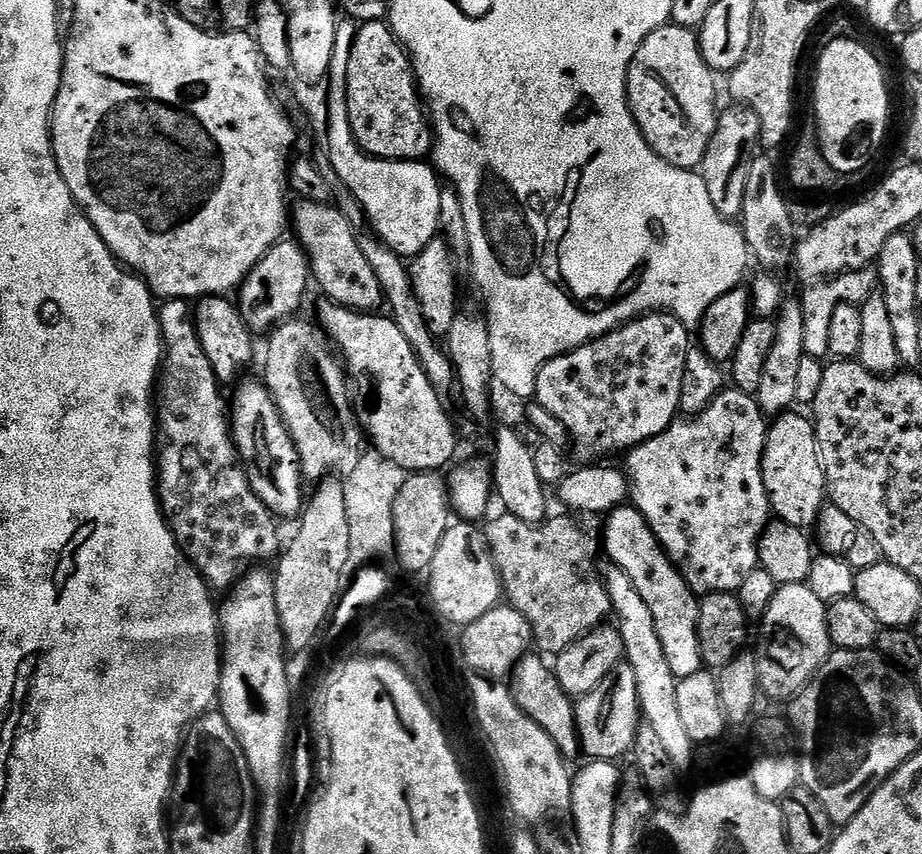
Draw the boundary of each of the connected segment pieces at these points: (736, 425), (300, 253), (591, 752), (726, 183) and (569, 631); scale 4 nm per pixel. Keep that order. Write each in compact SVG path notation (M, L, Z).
M735 386L716 396L714 402L705 412L687 418L677 418L665 432L658 434L652 440L631 449L627 453L628 468L626 475L630 485L631 507L638 509L646 518L650 530L658 538L658 542L664 547L664 553L669 556L672 563L680 571L681 578L688 584L693 592L701 597L710 596L714 592L727 592L729 594L739 593L742 582L750 577L760 562L760 535L764 533L764 527L770 523L770 509L768 507L768 495L766 486L762 482L762 458L764 447L768 437L769 421L766 419L760 404L756 401L755 395L751 392L740 392Z
M292 238L281 239L258 262L238 289L238 307L253 333L267 333L285 320L295 317L310 288L310 265L303 248Z
M626 662L621 663L612 675L605 678L590 694L575 701L576 729L580 735L580 747L588 760L619 761L633 751L636 735L642 725L638 682L634 670Z
M731 106L719 113L716 117L716 129L710 138L710 146L704 155L704 161L698 169L701 178L706 182L706 191L710 194L710 202L714 202L714 210L722 214L725 220L732 222L740 216L742 202L746 198L746 174L748 165L752 163L752 157L757 151L756 140L761 139L760 119L753 108L743 106Z
M500 514L497 520L489 519L488 528L483 529L507 603L517 608L526 618L526 622L530 622L535 647L540 647L541 653L552 652L551 654L565 652L570 645L581 640L587 632L601 627L607 621L604 619L612 616L612 603L604 585L604 573L601 565L596 565L595 546L588 541L588 536L580 529L579 522L571 520L576 518L571 515L555 516L541 526L522 522L522 518L517 516Z

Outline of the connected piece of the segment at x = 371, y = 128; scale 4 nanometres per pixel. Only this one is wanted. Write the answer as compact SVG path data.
M384 20L361 23L348 63L348 121L363 152L380 160L423 161L432 151L432 126L416 86L416 73L400 40Z

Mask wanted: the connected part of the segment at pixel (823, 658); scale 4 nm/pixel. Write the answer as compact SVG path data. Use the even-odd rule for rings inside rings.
M807 583L782 584L777 587L764 617L759 621L760 648L758 647L758 674L760 692L773 702L791 701L812 681L812 676L826 663L834 651L827 633L827 607L810 590Z

